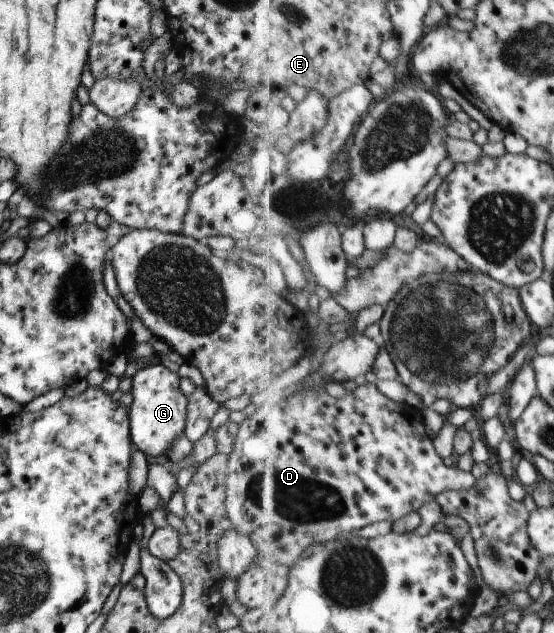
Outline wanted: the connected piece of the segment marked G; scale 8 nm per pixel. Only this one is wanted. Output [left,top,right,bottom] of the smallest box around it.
[128,362,190,457]

